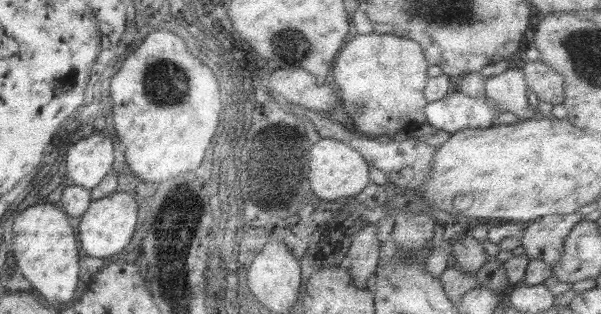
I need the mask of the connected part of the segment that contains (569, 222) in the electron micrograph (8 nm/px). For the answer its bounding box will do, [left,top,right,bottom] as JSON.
[520,212,582,269]

